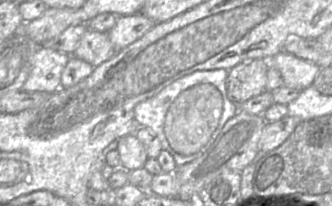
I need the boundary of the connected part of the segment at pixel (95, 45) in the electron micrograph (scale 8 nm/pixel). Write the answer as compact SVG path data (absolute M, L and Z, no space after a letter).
M87 30L82 36L72 56L82 59L96 67L117 53L108 32Z

